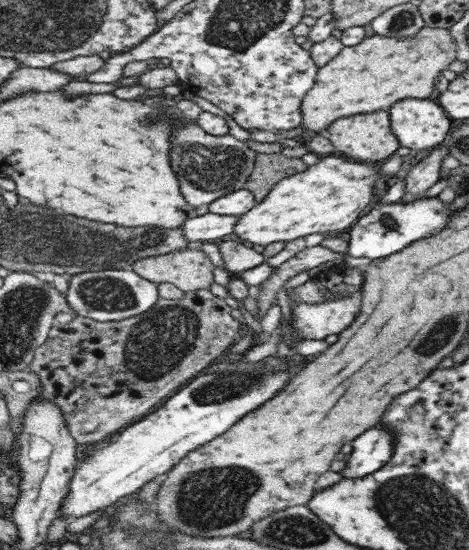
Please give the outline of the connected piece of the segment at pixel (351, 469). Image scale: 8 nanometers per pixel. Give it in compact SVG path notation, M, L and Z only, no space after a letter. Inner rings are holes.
M374 426L353 440L353 450L346 460L346 469L341 470L343 480L364 478L385 468L394 454L396 436L384 426Z

